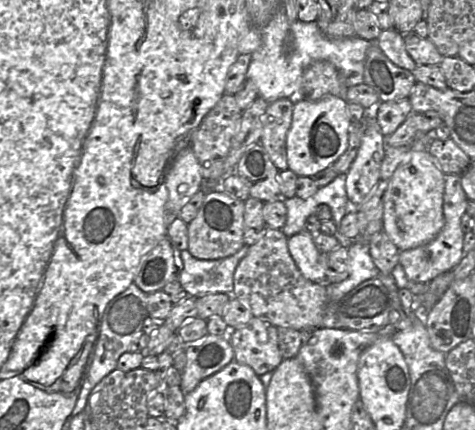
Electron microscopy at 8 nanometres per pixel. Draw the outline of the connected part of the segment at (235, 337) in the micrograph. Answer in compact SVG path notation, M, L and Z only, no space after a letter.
M257 317L233 329L230 339L236 362L251 367L261 376L274 371L283 360L278 346L278 329Z

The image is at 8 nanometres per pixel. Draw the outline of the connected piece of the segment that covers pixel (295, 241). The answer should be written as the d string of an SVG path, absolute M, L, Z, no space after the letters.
M302 231L289 237L288 250L301 274L307 280L327 283L325 254L317 249L309 232Z

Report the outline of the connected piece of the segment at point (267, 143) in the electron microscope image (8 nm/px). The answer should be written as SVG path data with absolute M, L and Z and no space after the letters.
M281 98L268 105L263 116L260 144L279 171L288 169L286 139L292 124L294 101Z

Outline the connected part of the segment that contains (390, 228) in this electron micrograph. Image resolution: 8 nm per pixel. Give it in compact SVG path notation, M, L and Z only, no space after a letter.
M427 149L412 150L390 178L383 196L383 231L400 251L431 242L444 226L445 174Z

